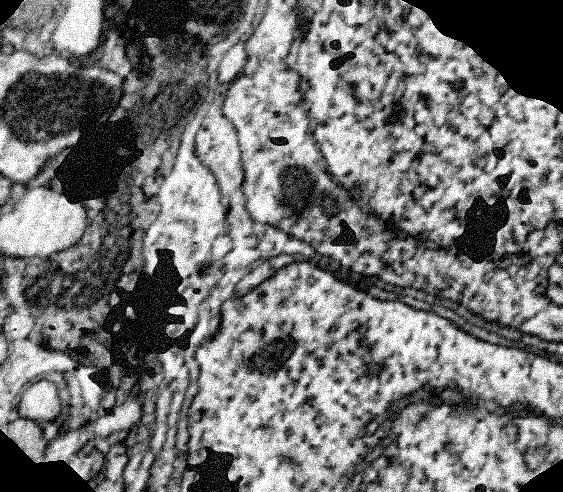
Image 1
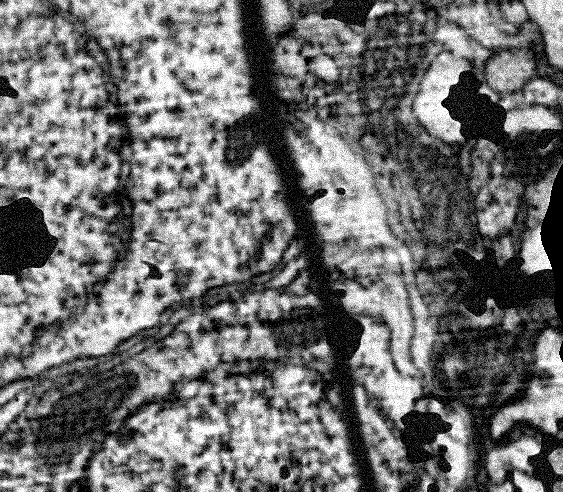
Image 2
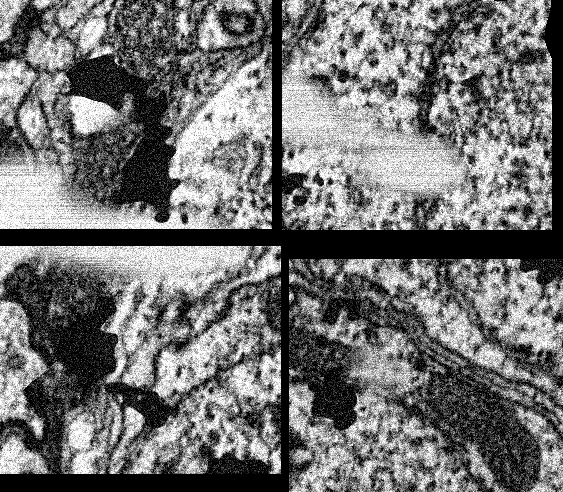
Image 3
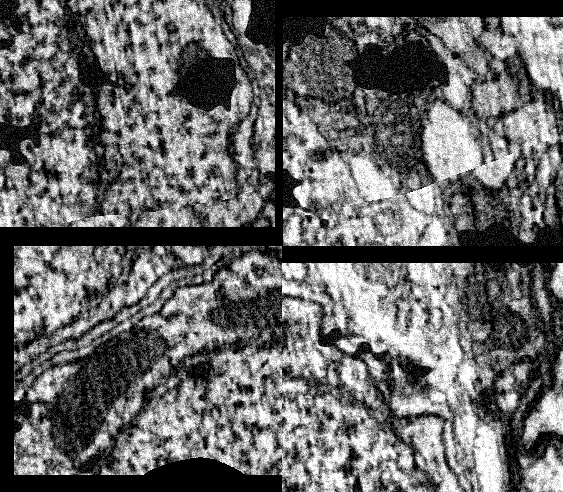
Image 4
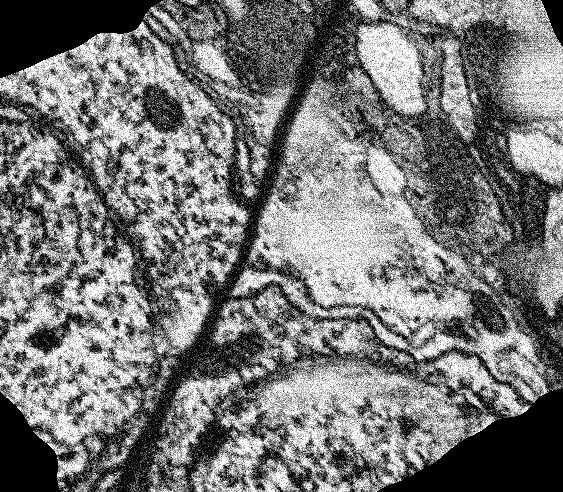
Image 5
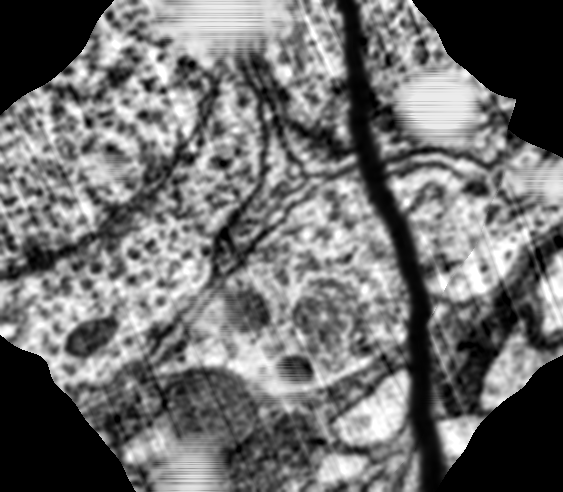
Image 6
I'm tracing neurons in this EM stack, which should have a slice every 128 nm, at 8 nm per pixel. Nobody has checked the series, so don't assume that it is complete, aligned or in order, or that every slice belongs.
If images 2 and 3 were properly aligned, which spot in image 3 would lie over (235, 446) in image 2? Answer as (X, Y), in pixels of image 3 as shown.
(346, 458)

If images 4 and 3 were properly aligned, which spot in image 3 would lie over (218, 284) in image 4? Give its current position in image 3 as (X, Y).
(372, 331)

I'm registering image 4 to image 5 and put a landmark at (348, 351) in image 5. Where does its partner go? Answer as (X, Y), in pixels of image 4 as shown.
(326, 390)

